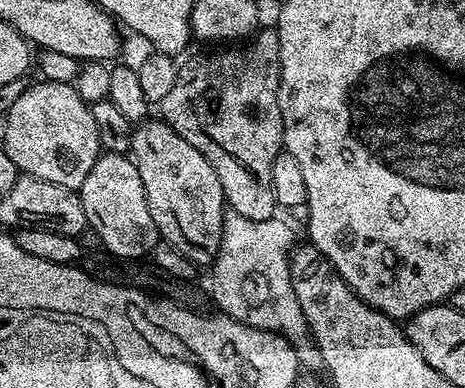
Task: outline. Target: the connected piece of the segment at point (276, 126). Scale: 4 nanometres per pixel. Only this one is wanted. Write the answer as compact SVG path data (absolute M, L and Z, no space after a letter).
M260 28L240 49L223 47L220 53L207 53L204 57L191 57L182 62L177 71L177 83L169 90L169 95L158 102L162 120L166 121L185 143L193 143L205 159L217 171L221 179L223 200L230 212L249 220L269 220L277 213L271 168L273 159L283 149L283 120L279 106L279 30Z

